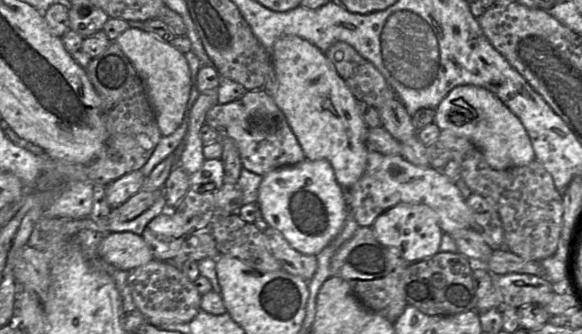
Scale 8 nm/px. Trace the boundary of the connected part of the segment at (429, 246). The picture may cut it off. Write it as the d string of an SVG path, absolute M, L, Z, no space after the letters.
M400 203L380 214L371 226L376 239L408 263L438 253L443 231L435 212L424 204Z

